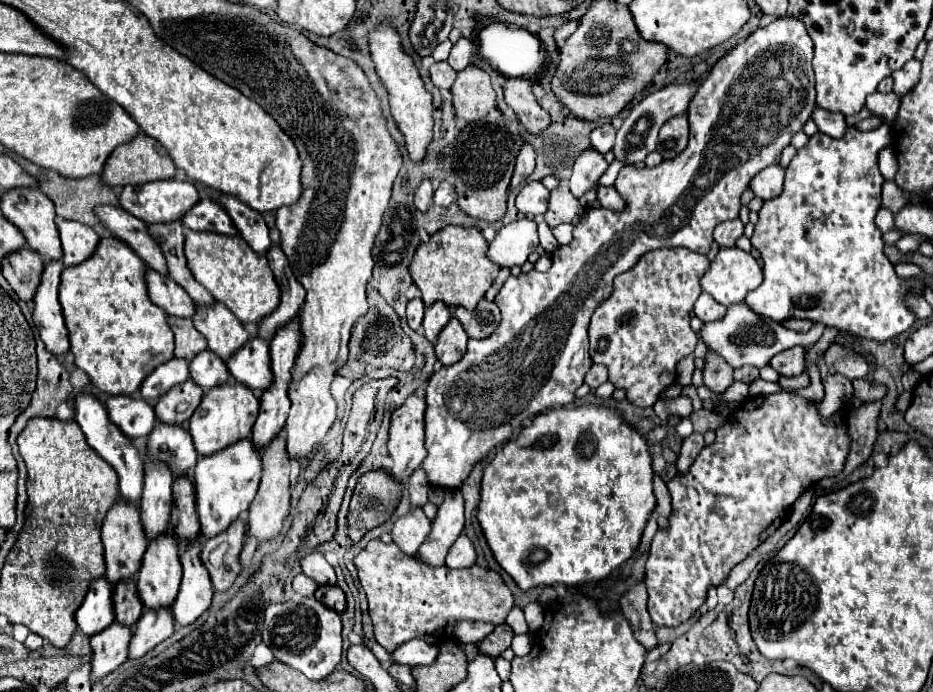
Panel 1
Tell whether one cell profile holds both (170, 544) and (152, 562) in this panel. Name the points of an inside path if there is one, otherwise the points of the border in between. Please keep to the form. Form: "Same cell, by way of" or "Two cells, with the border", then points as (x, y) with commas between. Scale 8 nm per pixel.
Same cell, by way of (163, 560)

